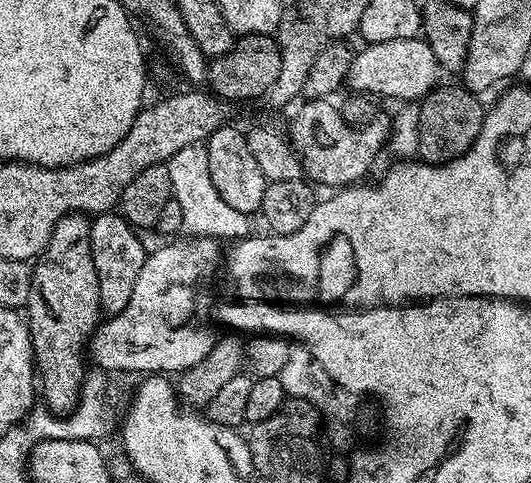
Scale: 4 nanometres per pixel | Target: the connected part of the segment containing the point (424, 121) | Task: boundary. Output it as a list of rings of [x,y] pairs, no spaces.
[[[462,84],[442,85],[432,89],[418,102],[420,125],[417,153],[428,163],[442,163],[460,157],[475,142],[483,126],[485,105],[479,102],[480,98]]]

